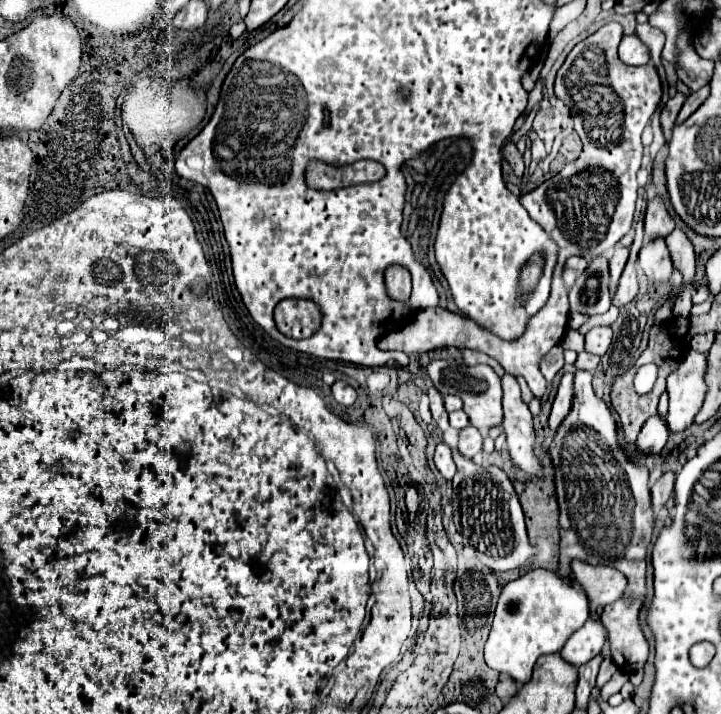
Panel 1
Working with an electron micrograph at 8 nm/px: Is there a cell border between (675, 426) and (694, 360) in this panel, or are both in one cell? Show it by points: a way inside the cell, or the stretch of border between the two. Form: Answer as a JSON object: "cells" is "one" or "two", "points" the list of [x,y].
{"cells":"one","points":[[680,403]]}

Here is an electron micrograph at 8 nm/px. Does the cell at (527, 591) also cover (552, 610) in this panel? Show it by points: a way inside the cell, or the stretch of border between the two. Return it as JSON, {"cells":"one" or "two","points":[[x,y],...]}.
{"cells":"one","points":[[542,603]]}

